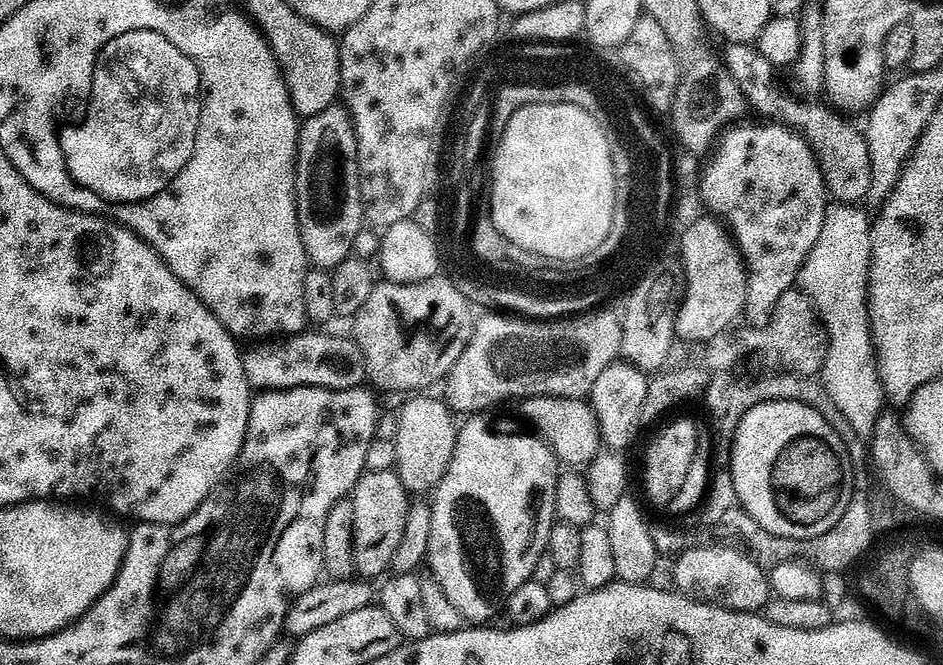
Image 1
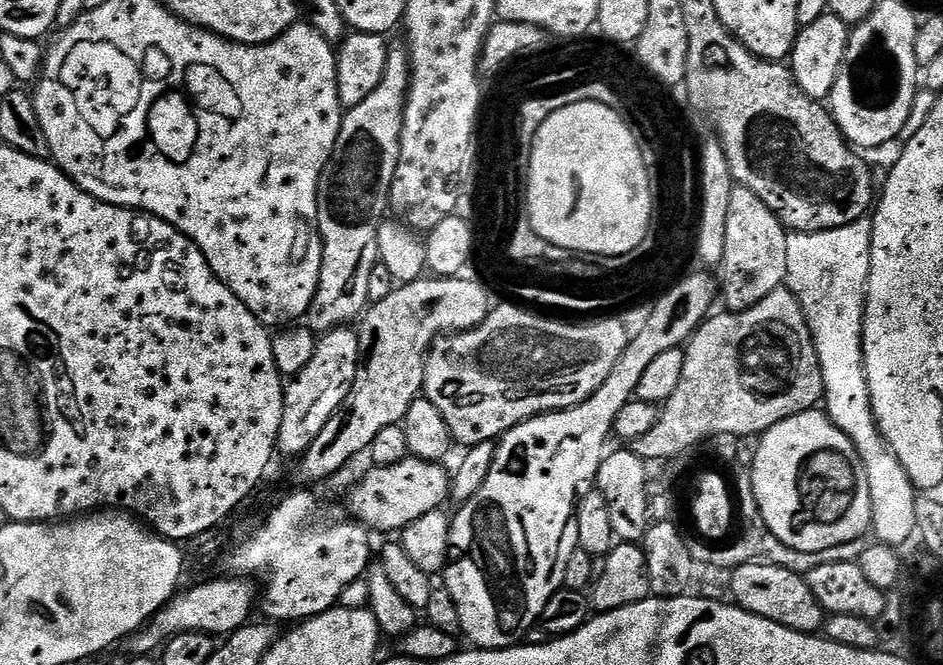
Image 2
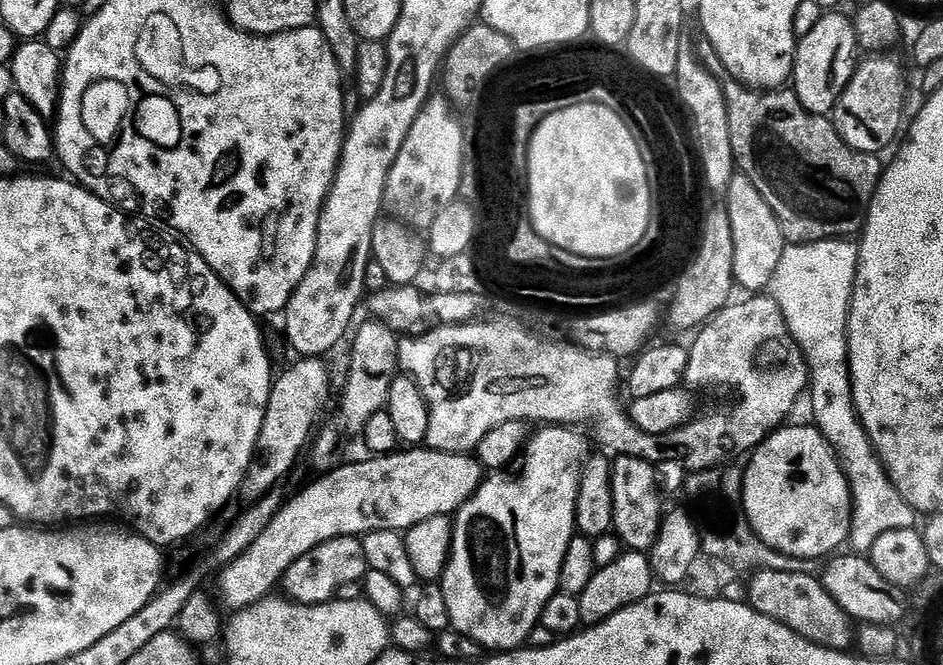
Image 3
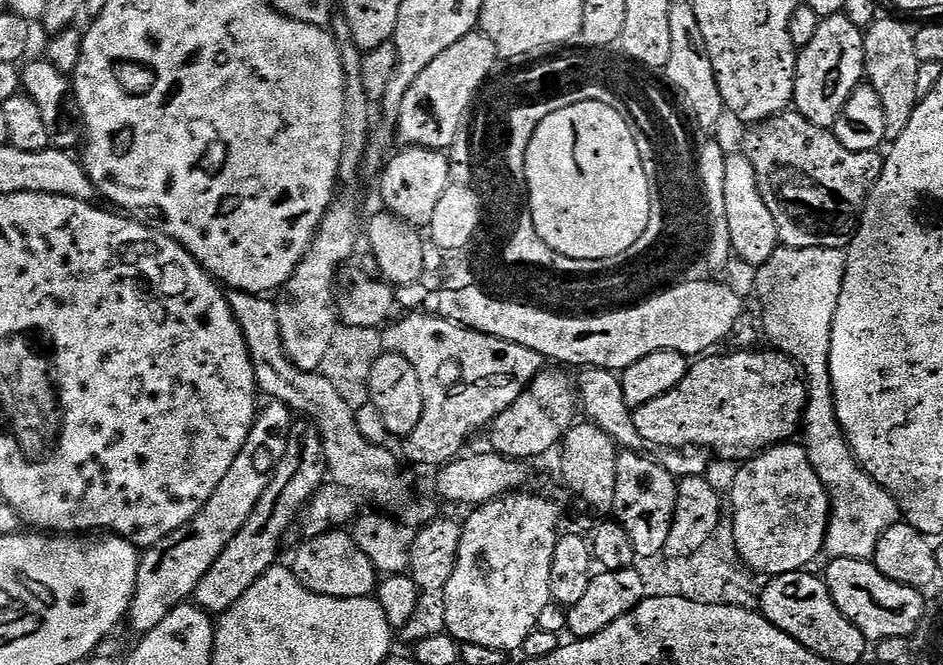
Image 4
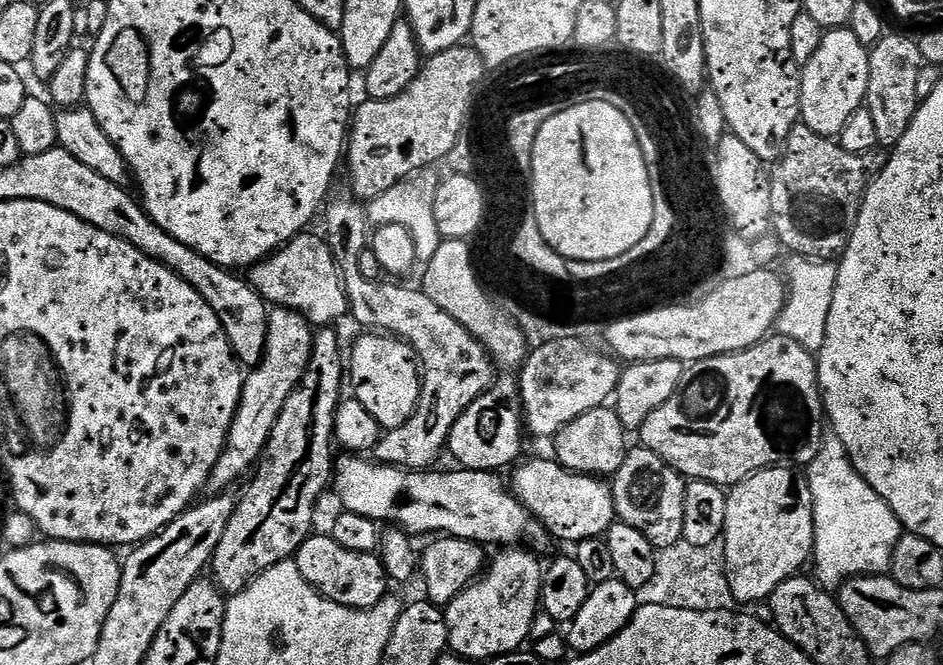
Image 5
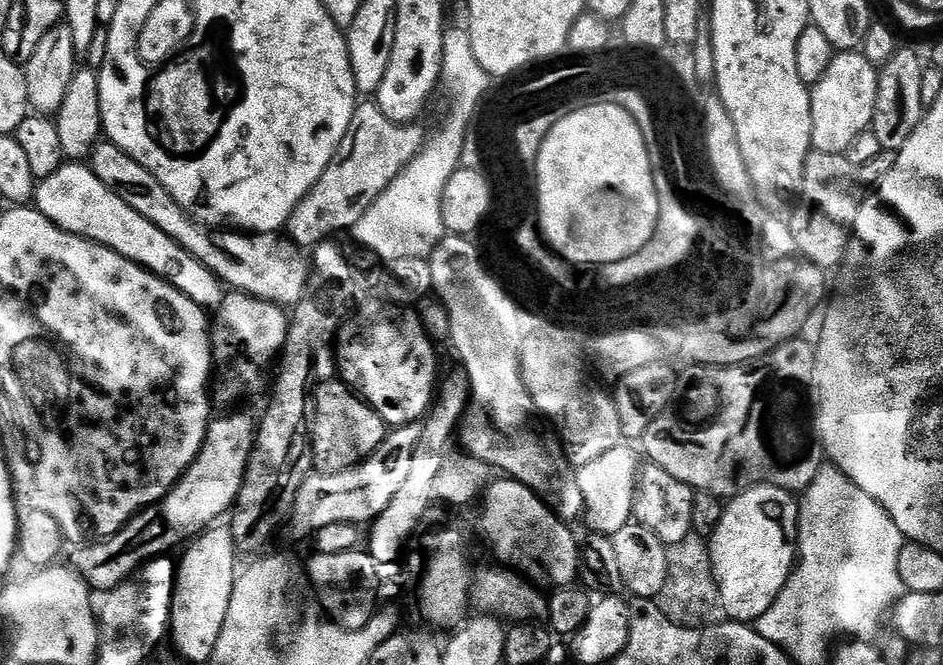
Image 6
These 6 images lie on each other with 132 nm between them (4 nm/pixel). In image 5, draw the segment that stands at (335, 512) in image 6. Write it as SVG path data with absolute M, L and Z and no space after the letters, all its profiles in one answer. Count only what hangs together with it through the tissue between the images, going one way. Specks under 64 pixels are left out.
M345 194L336 201L333 199L327 205L328 208L328 232L326 239L334 258L340 267L340 275L344 278L344 288L348 292L348 307L351 319L356 319L364 330L379 330L384 334L391 334L397 338L403 338L412 345L417 361L422 369L422 383L420 385L420 401L414 410L414 414L401 428L387 429L376 443L374 456L379 463L391 464L393 468L405 470L428 470L440 456L440 451L445 451L448 443L448 435L458 422L461 414L468 409L482 393L487 392L497 379L498 372L492 362L492 357L477 340L464 329L458 321L443 312L427 294L419 287L403 288L403 283L388 282L392 284L380 284L376 280L368 280L360 271L362 251L360 252L360 236L367 237L370 232L370 221L365 205L361 201Z

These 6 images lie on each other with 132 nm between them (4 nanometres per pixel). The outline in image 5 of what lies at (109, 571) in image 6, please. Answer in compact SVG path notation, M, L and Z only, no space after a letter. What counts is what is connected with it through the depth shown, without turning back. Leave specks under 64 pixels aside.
M279 306L269 311L264 357L260 365L251 369L244 377L240 405L228 431L226 446L206 485L209 493L227 493L231 489L228 487L235 480L243 481L253 471L254 465L259 461L260 455L264 453L264 448L268 444L270 434L274 430L274 422L278 422L278 414L282 414L282 406L286 406L286 398L290 398L290 394L306 374L306 366L310 362L312 353L313 335L313 325L309 324L301 312Z

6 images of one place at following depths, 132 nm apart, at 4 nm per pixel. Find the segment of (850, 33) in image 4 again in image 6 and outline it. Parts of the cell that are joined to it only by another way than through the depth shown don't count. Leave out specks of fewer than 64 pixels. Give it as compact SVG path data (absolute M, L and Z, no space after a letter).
M840 50L835 53L830 67L822 78L811 85L812 146L822 154L847 153L850 142L858 134L869 131L874 118L874 102L878 102L880 73L860 50Z

